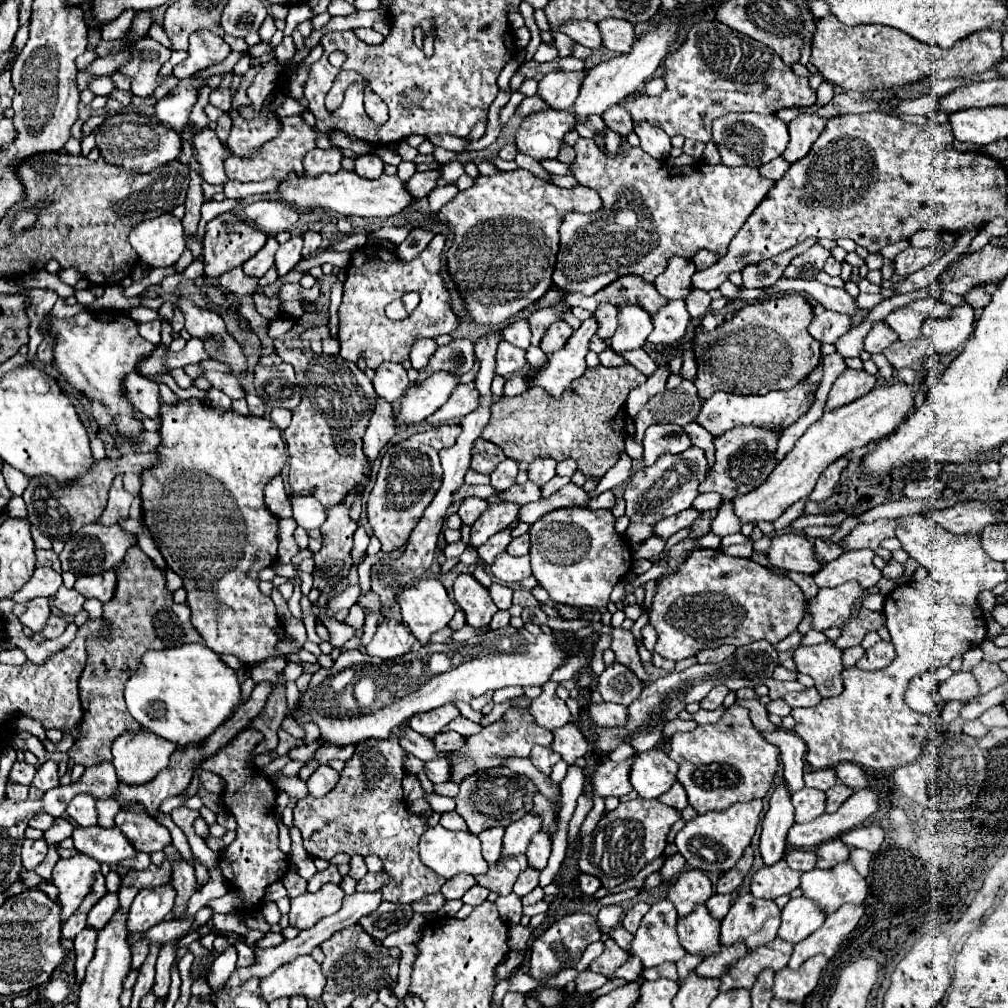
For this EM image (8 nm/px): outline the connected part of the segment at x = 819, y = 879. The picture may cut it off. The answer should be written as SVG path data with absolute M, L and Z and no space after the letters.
M849 861L839 863L831 871L815 867L803 873L799 887L803 897L815 901L825 915L835 913L843 903L863 905L867 897L867 883Z

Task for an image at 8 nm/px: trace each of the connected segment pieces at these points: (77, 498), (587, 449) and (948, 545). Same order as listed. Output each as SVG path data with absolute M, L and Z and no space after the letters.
M129 453L123 455L121 459L101 459L99 463L95 463L91 475L83 475L83 479L79 479L79 483L75 483L75 487L67 487L61 489L53 479L47 477L39 477L39 479L29 479L29 487L23 493L23 501L27 503L27 511L29 511L29 523L33 523L33 527L43 527L41 533L49 539L49 541L67 541L71 539L71 535L75 535L81 527L99 521L101 511L107 505L107 493L111 487L111 481L117 473L127 473L127 471L135 471L135 473L143 473L149 467L159 463L159 455L155 453Z
M629 363L621 367L597 365L593 369L587 369L579 379L575 379L563 391L561 399L553 399L543 387L533 387L525 391L525 395L519 395L515 399L499 399L491 409L491 423L487 425L487 431L483 431L483 439L499 445L505 455L515 461L533 463L535 459L545 457L555 461L575 459L577 467L585 473L585 477L603 477L625 451L625 401L629 391L643 385L643 381L647 381L647 377Z
M919 513L903 517L897 527L897 539L901 541L903 549L913 557L919 565L927 565L929 575L921 583L905 583L893 589L885 597L885 617L887 629L891 633L891 643L895 645L897 657L895 661L885 667L883 671L859 671L851 667L843 671L845 675L845 691L839 697L823 699L817 707L811 709L793 709L795 717L795 733L807 745L807 761L815 769L835 767L843 761L851 761L869 769L895 769L903 763L911 763L921 755L923 741L933 729L933 721L925 715L919 715L905 703L907 685L915 675L921 675L933 667L949 665L955 655L963 655L969 649L981 645L987 637L987 623L983 611L977 603L977 595L983 589L993 589L1001 581L1007 579L1007 571L1003 563L993 561L979 545L979 537L973 535L951 535L951 531L939 527L931 517Z

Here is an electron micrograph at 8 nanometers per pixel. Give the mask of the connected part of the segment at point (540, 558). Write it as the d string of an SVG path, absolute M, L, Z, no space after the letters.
M565 507L543 515L543 519L531 525L531 569L539 585L549 593L555 603L575 605L575 607L605 607L609 593L615 583L619 583L633 567L631 545L615 533L615 517L609 509L591 511L587 507Z

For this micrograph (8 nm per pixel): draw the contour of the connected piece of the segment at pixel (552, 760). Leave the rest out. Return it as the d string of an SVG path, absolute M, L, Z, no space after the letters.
M535 745L535 747L531 749L531 755L529 755L529 757L533 759L533 765L539 767L545 775L549 775L549 773L551 773L551 767L553 767L557 761L561 761L561 757L559 757L551 747L543 747L543 745Z

